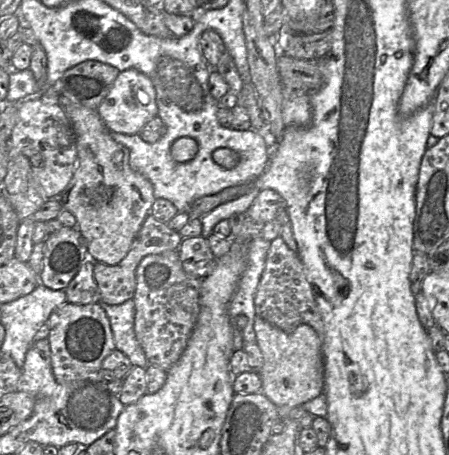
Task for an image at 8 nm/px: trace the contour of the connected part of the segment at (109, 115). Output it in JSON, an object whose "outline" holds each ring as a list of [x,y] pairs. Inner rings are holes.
{"outline":[[[137,69],[121,71],[97,111],[110,132],[139,134],[147,122],[158,116],[154,84],[147,75]]]}

